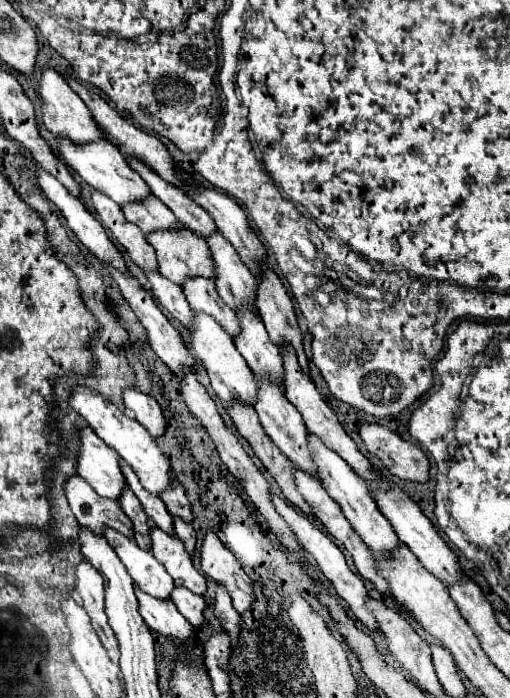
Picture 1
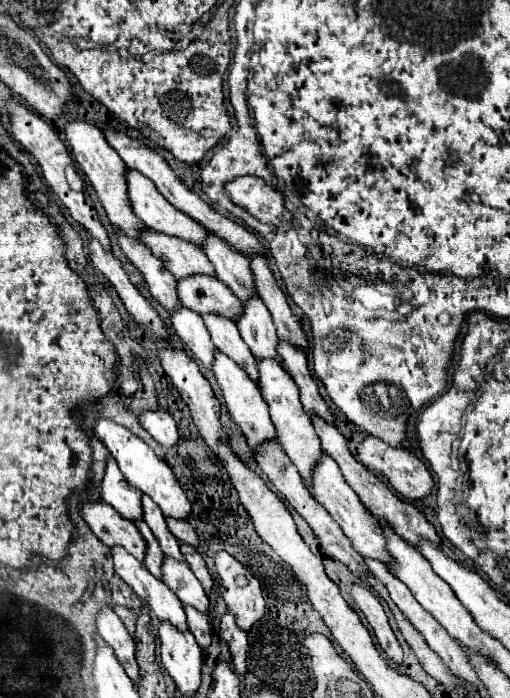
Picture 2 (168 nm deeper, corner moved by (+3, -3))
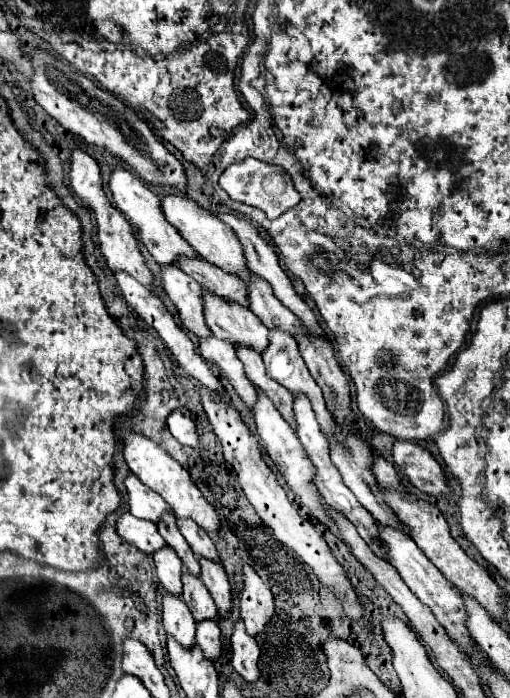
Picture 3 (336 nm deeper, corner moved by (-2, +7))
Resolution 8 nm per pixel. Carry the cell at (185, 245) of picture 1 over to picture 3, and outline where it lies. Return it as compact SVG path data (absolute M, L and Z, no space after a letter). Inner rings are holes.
M203 290L203 306L205 322L217 338L251 346L257 352L267 348L269 328L263 326L261 318L255 316L247 306L223 302L223 298L215 298L215 294L207 294L207 290Z

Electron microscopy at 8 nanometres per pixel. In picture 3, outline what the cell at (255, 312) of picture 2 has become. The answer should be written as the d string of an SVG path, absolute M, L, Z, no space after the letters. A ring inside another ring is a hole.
M269 330L271 334L271 346L267 346L267 350L263 352L263 362L265 362L265 368L267 368L267 374L269 378L277 380L279 384L287 386L287 390L291 390L293 394L295 392L305 392L313 404L313 412L317 416L317 422L321 426L323 432L331 432L331 426L333 426L333 418L331 414L327 412L325 408L325 400L323 400L323 392L319 388L319 384L315 382L315 378L311 378L311 372L307 370L307 364L303 362L299 350L297 350L297 342L291 338L291 334L283 332L283 330Z

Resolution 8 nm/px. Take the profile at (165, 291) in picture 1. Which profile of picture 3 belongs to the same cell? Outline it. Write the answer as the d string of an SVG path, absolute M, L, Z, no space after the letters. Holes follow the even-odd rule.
M209 334L207 338L199 338L199 350L207 362L213 362L219 366L221 378L229 380L229 384L237 390L241 400L249 408L253 408L253 404L257 400L255 388L251 386L249 378L243 372L243 364L235 354L235 346L231 346L231 342L221 342L213 334Z

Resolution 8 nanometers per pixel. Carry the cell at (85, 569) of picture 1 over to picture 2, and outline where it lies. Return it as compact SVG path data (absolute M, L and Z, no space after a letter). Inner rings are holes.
M102 610L96 618L98 624L98 634L102 636L102 640L114 650L118 662L122 664L122 668L126 670L126 674L134 680L140 682L140 668L136 662L136 642L130 636L130 632L126 630L126 626L122 624L122 620L114 614L114 610Z

